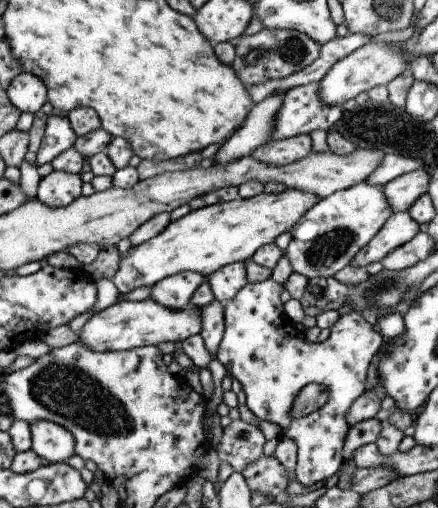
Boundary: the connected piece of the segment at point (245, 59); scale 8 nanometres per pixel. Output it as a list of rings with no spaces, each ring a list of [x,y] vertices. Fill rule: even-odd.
[[[263,28],[251,36],[241,36],[234,46],[234,56],[231,68],[237,76],[237,80],[246,88],[272,80],[273,78],[285,78],[314,62],[319,55],[319,44],[305,34],[294,29]]]

